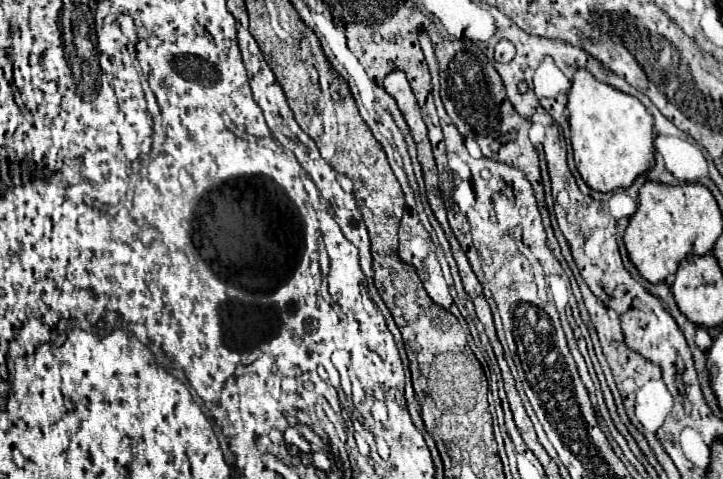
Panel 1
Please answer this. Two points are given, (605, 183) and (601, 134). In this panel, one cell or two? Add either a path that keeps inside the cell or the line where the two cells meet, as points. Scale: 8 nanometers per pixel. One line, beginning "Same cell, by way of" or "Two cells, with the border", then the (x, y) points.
Same cell, by way of (601, 159)

